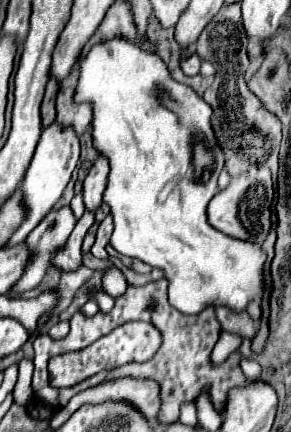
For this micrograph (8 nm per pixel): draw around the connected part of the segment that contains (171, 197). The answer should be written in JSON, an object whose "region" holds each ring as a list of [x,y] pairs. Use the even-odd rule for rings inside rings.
{"region":[[[116,36],[94,44],[78,64],[80,76],[74,92],[74,102],[92,104],[92,140],[98,154],[108,158],[110,174],[104,190],[104,202],[114,216],[114,234],[110,244],[124,256],[140,258],[142,262],[162,268],[168,278],[168,300],[184,314],[198,314],[208,304],[230,306],[232,310],[244,310],[248,302],[262,292],[262,266],[266,254],[258,244],[236,240],[214,230],[206,220],[206,206],[218,192],[218,174],[224,166],[224,152],[212,130],[212,108],[190,86],[172,78],[168,64],[150,50],[142,50],[138,44]],[[192,140],[204,140],[214,154],[214,174],[196,172],[194,180],[194,144]]]}

